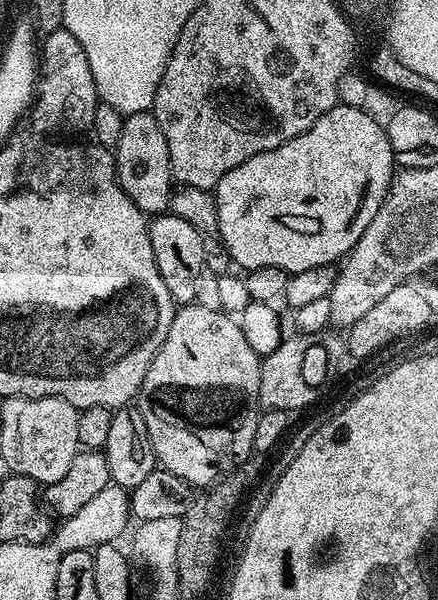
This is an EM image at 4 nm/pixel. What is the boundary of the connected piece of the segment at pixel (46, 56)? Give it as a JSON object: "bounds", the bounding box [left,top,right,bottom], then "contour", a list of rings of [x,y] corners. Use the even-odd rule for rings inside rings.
{"bounds":[29,29,101,137],"contour":[[[66,29],[50,32],[44,39],[38,60],[37,94],[29,111],[31,123],[36,127],[32,128],[47,137],[71,137],[74,131],[86,132],[101,102],[95,91],[93,69],[89,69],[89,57],[85,57],[81,41]]]}

